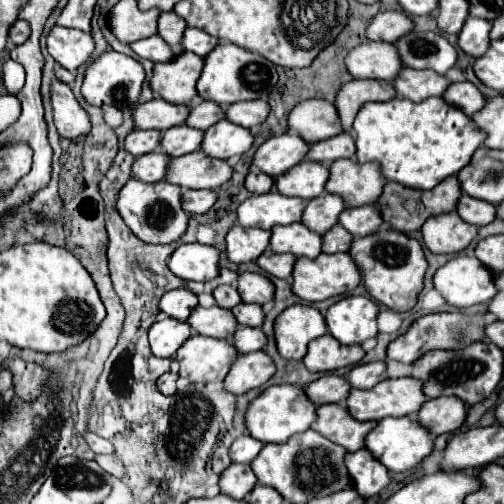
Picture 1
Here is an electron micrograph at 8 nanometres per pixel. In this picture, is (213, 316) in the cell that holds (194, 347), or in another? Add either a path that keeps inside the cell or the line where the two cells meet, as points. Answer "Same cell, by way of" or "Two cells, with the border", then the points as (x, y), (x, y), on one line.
Two cells, with the border (194, 333), (206, 337), (213, 337), (216, 339), (225, 339), (232, 341)

